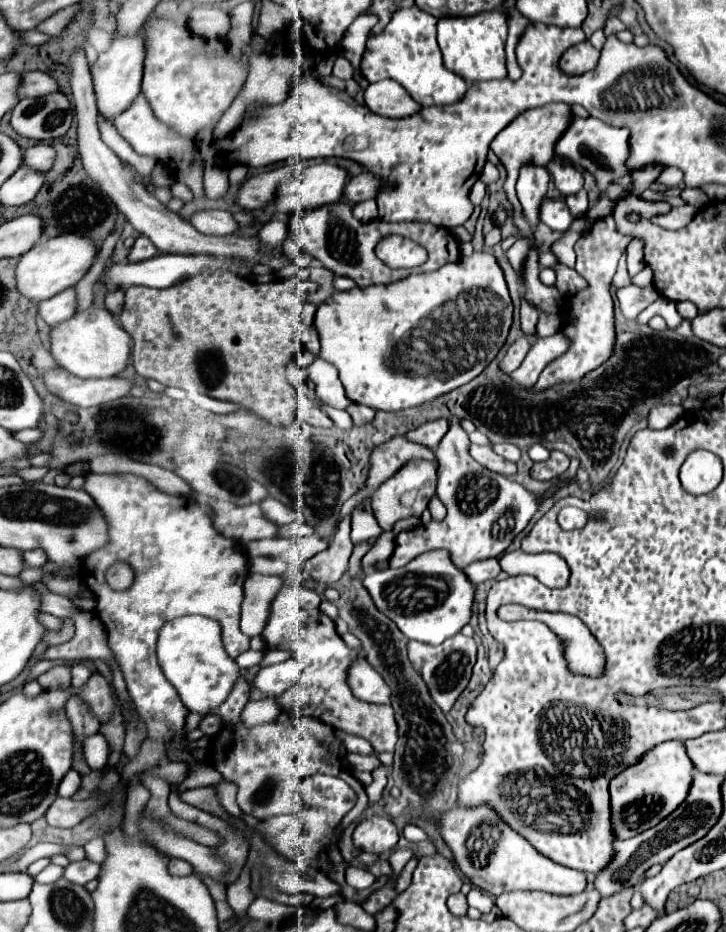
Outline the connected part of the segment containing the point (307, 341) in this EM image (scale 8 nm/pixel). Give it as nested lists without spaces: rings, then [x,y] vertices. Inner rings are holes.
[[[306,328],[306,330],[304,330],[304,346],[318,356],[320,344],[318,344],[318,332],[316,332],[314,328]]]

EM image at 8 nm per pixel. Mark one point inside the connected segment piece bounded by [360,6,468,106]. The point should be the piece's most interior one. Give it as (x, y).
(406, 50)

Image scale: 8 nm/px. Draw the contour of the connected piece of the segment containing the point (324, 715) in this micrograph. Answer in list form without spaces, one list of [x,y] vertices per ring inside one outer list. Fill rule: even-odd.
[[[300,584],[284,586],[272,602],[270,620],[260,636],[270,648],[288,650],[294,660],[304,664],[304,674],[294,688],[278,698],[282,710],[292,712],[294,716],[310,716],[334,730],[366,738],[376,752],[394,752],[398,740],[394,712],[390,712],[388,704],[370,704],[354,698],[344,680],[346,666],[354,654],[336,634],[334,622],[320,612],[320,596],[314,590]]]

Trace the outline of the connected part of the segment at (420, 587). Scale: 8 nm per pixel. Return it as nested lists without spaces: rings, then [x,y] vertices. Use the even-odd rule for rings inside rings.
[[[428,552],[408,562],[404,568],[370,572],[362,582],[376,608],[410,640],[442,644],[446,638],[458,634],[472,616],[474,588],[468,584],[464,572],[448,560],[448,552]]]

